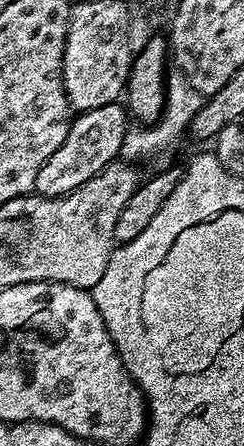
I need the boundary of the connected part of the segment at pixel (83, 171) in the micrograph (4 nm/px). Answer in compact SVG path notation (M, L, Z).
M121 101L104 104L100 108L81 111L71 121L64 144L44 160L40 172L36 172L33 193L45 198L63 197L76 188L88 184L106 165L121 155L124 136L128 129L128 110Z

